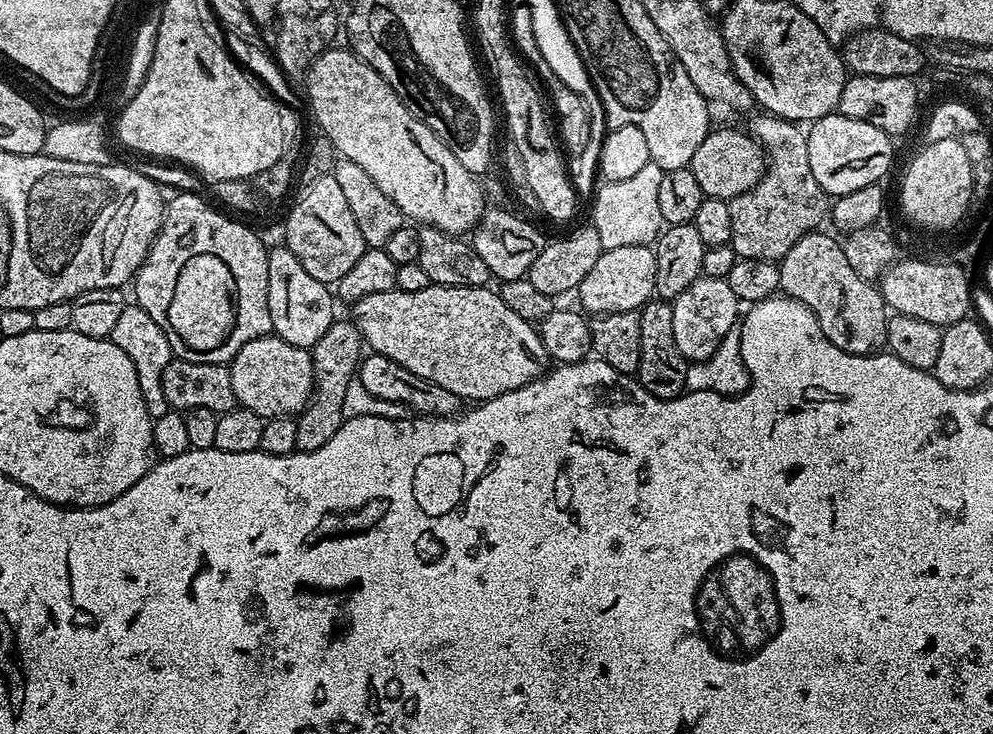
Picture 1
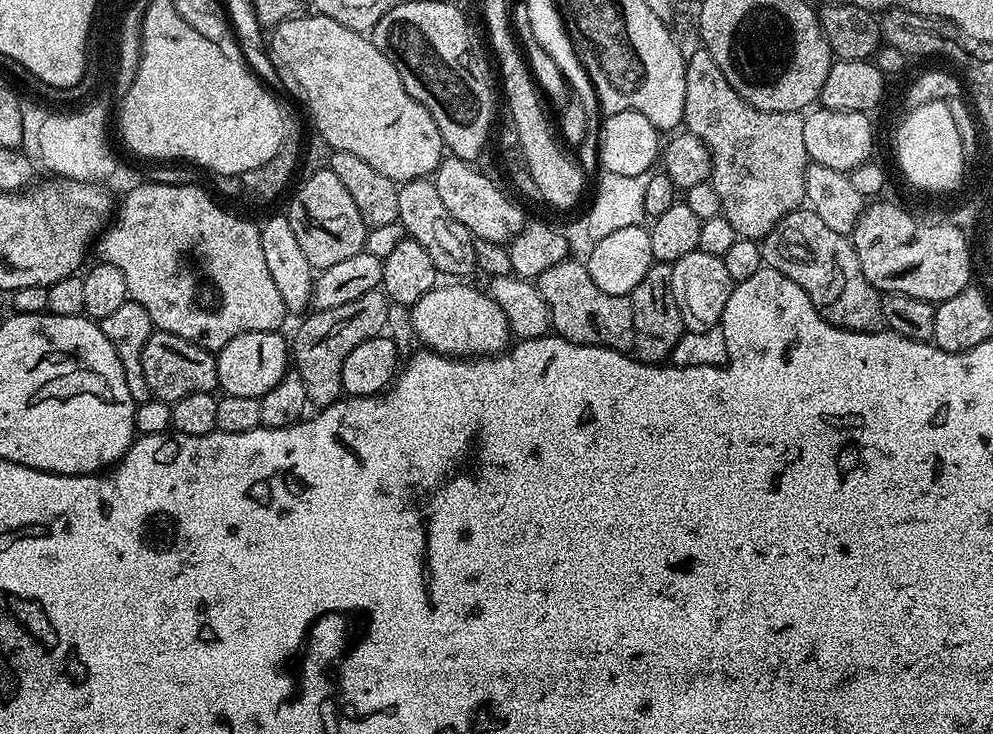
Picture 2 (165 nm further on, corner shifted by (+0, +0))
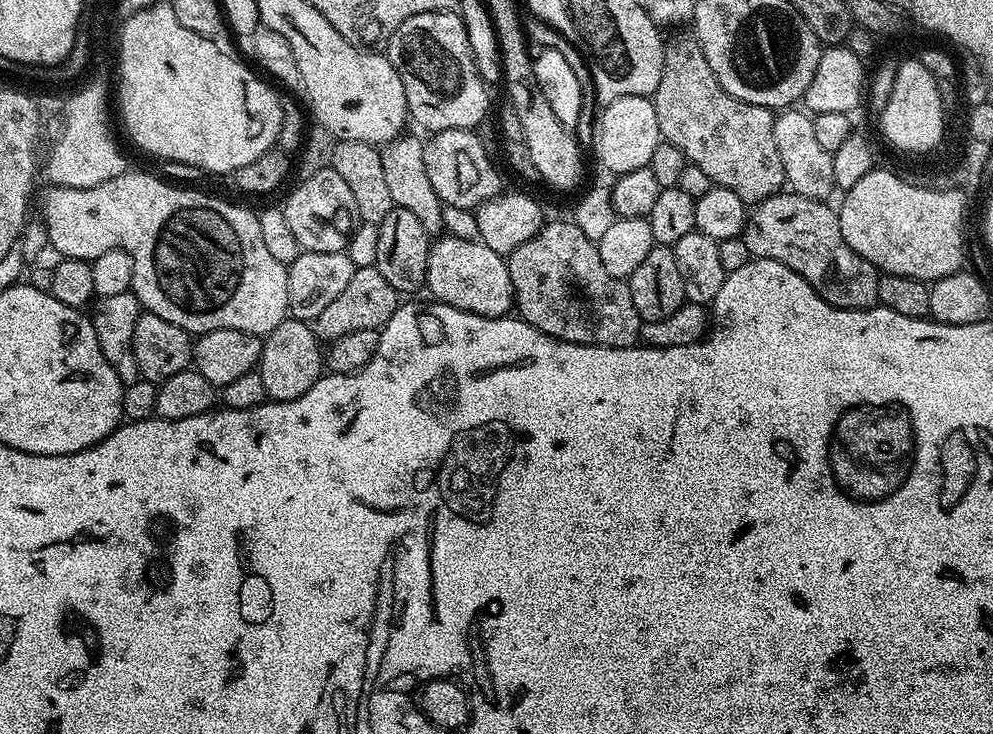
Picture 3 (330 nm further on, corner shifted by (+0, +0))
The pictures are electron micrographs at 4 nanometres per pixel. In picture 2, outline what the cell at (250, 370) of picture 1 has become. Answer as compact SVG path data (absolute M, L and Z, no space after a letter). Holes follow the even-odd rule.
M247 332L230 338L226 346L215 353L218 388L225 396L259 398L274 390L290 370L290 344L275 332Z

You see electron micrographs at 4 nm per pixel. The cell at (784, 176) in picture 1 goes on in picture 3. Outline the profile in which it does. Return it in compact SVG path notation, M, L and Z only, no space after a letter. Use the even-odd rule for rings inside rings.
M695 35L668 36L664 42L662 58L662 82L658 82L658 90L650 97L654 106L654 114L658 114L658 130L667 143L678 146L682 150L685 161L700 167L717 188L734 190L745 205L755 206L767 196L781 191L785 187L782 158L778 158L778 145L774 142L774 122L776 116L773 109L766 106L754 106L750 102L742 102L726 90L722 90L722 82L710 70L710 62L706 62L706 54L702 54L702 46Z

